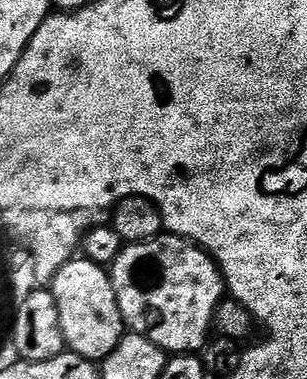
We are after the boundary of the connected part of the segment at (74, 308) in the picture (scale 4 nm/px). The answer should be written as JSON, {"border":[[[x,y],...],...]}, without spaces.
{"border":[[[74,257],[55,273],[51,284],[55,305],[59,305],[59,323],[63,325],[66,348],[90,361],[110,355],[127,333],[119,301],[115,297],[112,274],[104,266],[84,257]]]}

